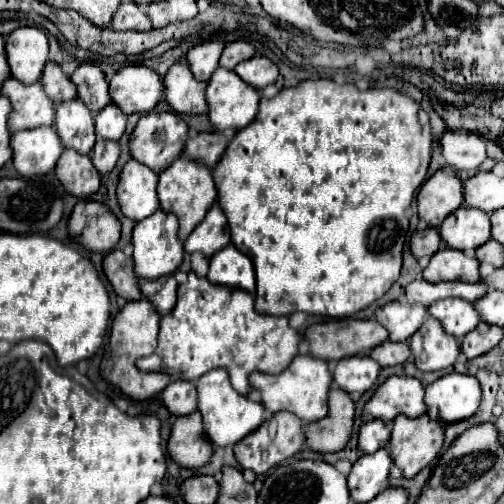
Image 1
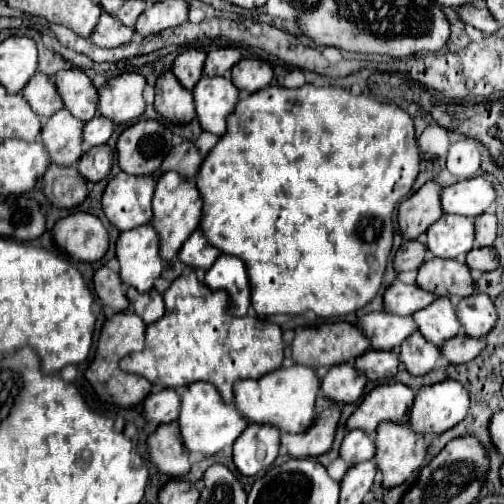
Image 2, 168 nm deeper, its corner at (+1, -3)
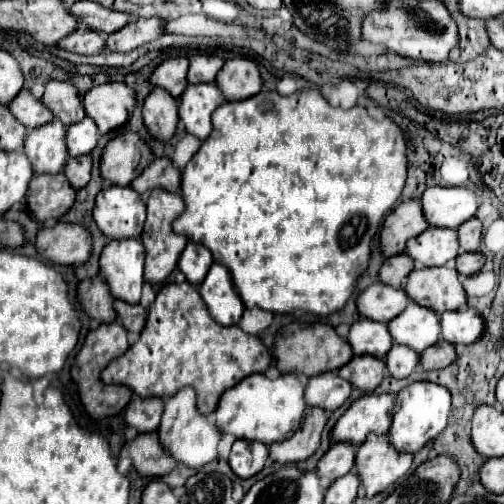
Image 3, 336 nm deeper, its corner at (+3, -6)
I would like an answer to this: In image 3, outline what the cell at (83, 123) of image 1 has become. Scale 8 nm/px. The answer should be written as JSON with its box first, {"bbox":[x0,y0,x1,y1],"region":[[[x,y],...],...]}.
{"bbox":[23,120,69,174],"region":[[[53,120],[33,128],[25,138],[23,152],[29,162],[33,162],[35,174],[59,174],[69,156],[65,150],[65,126],[59,120]]]}

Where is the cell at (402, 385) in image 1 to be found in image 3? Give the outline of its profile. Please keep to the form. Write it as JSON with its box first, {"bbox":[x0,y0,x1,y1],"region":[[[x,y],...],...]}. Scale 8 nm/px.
{"bbox":[331,394,395,446],"region":[[[365,394],[345,410],[331,432],[331,440],[359,446],[367,434],[387,434],[391,426],[391,408],[395,394]]]}

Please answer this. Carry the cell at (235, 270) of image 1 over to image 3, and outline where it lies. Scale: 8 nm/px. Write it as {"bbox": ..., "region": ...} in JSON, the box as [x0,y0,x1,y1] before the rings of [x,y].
{"bbox":[199,264,245,326],"region":[[[213,264],[207,272],[205,280],[199,286],[199,294],[215,322],[221,326],[233,326],[239,324],[241,314],[245,310],[241,298],[237,296],[231,276],[225,266]]]}

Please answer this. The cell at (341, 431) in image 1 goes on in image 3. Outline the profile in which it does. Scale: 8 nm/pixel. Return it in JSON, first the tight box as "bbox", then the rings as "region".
{"bbox":[269,408,327,464],"region":[[[307,408],[305,418],[301,418],[301,426],[295,430],[295,434],[269,446],[269,458],[279,464],[297,464],[307,460],[319,448],[325,422],[327,416],[321,408]]]}

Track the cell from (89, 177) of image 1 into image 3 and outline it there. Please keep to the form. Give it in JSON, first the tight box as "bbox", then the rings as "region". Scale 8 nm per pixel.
{"bbox":[27,174,75,220],"region":[[[37,174],[29,182],[27,210],[33,220],[59,220],[75,202],[75,190],[63,174]]]}

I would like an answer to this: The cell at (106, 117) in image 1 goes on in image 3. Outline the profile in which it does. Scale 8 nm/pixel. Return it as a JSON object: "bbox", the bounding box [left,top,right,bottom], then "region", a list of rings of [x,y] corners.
{"bbox":[65,118,99,156],"region":[[[85,118],[69,126],[69,132],[65,134],[65,146],[71,156],[81,156],[89,154],[97,146],[97,138],[99,138],[97,126],[93,124],[91,118]]]}

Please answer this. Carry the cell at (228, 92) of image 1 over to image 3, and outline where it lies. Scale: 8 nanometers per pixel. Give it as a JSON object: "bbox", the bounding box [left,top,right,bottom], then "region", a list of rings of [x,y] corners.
{"bbox":[179,84,221,140],"region":[[[215,84],[187,86],[179,100],[179,120],[185,124],[187,134],[205,140],[213,130],[211,114],[221,102],[221,90]]]}

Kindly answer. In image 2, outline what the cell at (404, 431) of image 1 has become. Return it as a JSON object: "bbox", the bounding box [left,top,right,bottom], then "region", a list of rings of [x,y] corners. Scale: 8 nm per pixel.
{"bbox":[375,423,427,487],"region":[[[381,423],[375,443],[375,461],[383,473],[383,487],[405,483],[413,471],[423,467],[427,457],[425,435],[415,433],[407,423]]]}

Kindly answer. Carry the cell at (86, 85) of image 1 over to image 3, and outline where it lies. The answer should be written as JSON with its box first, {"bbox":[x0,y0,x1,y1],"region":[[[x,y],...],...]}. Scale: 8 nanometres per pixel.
{"bbox":[41,80,85,126],"region":[[[59,80],[47,82],[45,92],[41,96],[41,102],[65,126],[71,126],[71,124],[81,122],[85,118],[85,110],[83,110],[83,104],[79,100],[79,94],[77,94],[75,86],[69,82],[59,82]]]}

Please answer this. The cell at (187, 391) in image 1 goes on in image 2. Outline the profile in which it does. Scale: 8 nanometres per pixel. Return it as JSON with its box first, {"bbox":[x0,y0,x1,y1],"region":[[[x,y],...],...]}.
{"bbox":[143,389,181,423],"region":[[[161,389],[157,393],[149,393],[145,399],[143,415],[153,423],[171,423],[179,417],[181,397],[175,389]]]}

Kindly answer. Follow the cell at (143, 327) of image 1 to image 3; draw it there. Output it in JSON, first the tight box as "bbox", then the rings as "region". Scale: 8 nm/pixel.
{"bbox":[71,322,131,420],"region":[[[111,322],[111,324],[101,324],[97,330],[91,330],[81,346],[81,350],[75,356],[75,362],[71,366],[71,378],[79,388],[79,398],[81,404],[85,406],[87,414],[95,420],[99,418],[109,418],[115,416],[119,410],[123,410],[129,402],[131,392],[125,386],[107,386],[99,380],[101,370],[107,366],[107,362],[111,362],[113,358],[121,356],[125,350],[129,348],[129,340],[127,340],[127,332],[119,322]]]}

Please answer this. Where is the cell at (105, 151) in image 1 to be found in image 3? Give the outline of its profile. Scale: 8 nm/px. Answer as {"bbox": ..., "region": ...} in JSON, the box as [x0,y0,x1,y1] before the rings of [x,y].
{"bbox":[63,154,91,190],"region":[[[85,154],[81,158],[67,158],[63,174],[75,190],[87,186],[89,178],[91,178],[91,156]]]}

